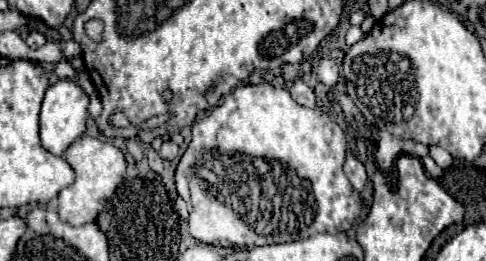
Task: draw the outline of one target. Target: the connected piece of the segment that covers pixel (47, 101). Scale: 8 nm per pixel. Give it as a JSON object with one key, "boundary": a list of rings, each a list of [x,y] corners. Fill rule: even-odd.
{"boundary":[[[60,79],[46,89],[40,111],[40,141],[52,155],[62,155],[84,131],[88,119],[88,95],[70,79]]]}

